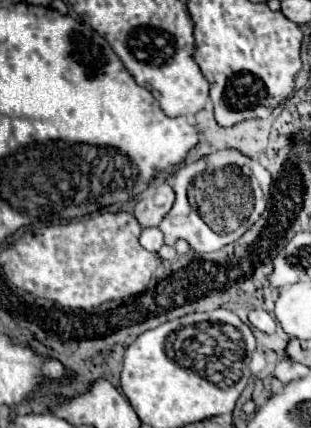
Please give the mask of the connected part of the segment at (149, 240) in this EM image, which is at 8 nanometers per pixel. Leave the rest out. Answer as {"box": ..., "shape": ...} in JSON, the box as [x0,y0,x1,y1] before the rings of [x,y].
{"box":[141,227,163,251],"shape":[[[157,227],[145,229],[145,231],[141,233],[141,245],[143,245],[147,251],[159,251],[161,245],[163,245],[163,233],[161,233]]]}

